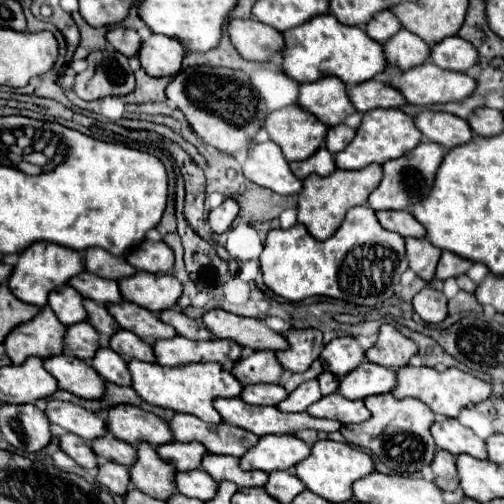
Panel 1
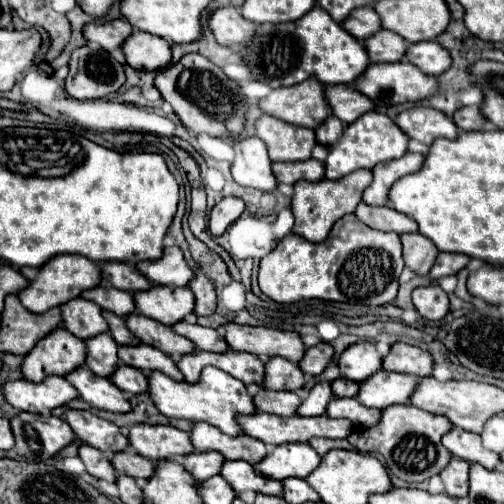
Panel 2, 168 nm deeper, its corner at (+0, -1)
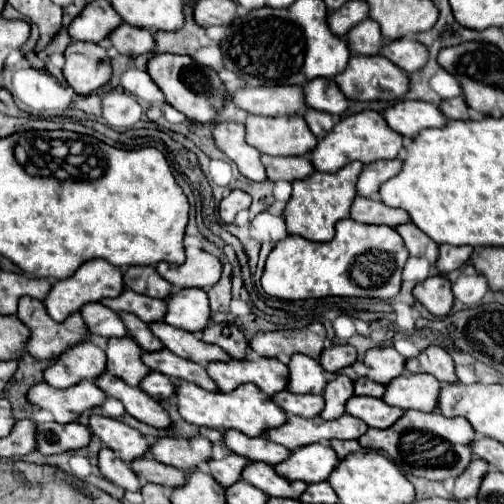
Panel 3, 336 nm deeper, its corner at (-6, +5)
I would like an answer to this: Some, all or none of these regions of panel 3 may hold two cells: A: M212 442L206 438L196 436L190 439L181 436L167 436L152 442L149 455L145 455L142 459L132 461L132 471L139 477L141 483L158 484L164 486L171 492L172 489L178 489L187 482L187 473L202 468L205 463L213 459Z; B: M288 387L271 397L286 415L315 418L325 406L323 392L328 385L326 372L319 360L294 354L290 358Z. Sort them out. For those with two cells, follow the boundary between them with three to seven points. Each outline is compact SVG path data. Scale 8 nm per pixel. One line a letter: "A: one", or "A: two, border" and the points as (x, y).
A: two, border (149, 454), (163, 464), (177, 467), (186, 473)
B: two, border (287, 389), (295, 393), (316, 393), (322, 395)

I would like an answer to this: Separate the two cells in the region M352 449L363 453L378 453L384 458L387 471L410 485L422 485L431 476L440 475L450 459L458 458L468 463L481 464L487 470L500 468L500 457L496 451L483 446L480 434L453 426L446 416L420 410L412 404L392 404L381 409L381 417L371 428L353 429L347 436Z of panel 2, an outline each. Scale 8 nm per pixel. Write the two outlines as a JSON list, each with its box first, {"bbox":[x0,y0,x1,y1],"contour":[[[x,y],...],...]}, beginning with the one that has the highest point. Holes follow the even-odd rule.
[{"bbox":[347,404,453,485],"contour":[[[392,404],[381,409],[381,417],[371,428],[353,429],[347,436],[352,449],[363,453],[378,453],[384,458],[387,471],[410,485],[422,485],[431,476],[440,475],[442,469],[453,458],[441,442],[444,433],[453,427],[446,416],[420,410],[412,404]]]},{"bbox":[441,426,500,470],"contour":[[[453,426],[444,433],[441,442],[454,458],[468,463],[481,464],[487,470],[500,468],[499,453],[486,449],[480,440],[480,434]]]}]

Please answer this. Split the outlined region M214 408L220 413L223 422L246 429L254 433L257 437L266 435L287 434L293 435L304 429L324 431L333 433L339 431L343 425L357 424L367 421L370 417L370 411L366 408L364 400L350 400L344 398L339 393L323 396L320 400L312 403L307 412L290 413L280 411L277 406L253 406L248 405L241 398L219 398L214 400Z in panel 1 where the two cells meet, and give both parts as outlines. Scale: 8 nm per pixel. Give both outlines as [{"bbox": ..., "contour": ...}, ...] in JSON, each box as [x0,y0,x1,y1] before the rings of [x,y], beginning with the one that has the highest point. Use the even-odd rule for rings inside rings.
[{"bbox":[307,393,371,425],"contour":[[[339,393],[323,396],[312,403],[307,412],[312,417],[340,421],[343,425],[362,423],[371,417],[364,400],[352,401]]]},{"bbox":[214,398,342,437],"contour":[[[219,398],[214,400],[214,408],[220,413],[223,422],[246,429],[250,433],[254,433],[257,437],[265,437],[266,435],[287,434],[293,435],[304,429],[324,431],[325,433],[333,433],[339,431],[342,427],[340,421],[324,418],[316,418],[309,415],[308,412],[290,413],[280,411],[277,406],[253,406],[248,405],[241,398]]]}]

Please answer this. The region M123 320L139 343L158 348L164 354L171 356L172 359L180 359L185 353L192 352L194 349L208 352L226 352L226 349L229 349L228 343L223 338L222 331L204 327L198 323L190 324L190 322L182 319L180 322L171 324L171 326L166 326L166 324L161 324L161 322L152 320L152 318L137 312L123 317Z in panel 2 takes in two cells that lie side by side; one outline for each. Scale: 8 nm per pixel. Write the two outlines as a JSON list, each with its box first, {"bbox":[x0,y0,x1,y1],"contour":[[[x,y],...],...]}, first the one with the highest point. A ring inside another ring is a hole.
[{"bbox":[123,312,195,359],"contour":[[[135,312],[123,317],[123,320],[139,343],[158,348],[172,359],[180,359],[185,353],[195,349],[191,340],[176,334],[171,326],[161,324],[148,316]]]},{"bbox":[171,319,229,352],"contour":[[[183,319],[171,324],[171,327],[176,334],[191,340],[197,350],[226,352],[226,349],[229,349],[228,343],[219,329],[204,327],[198,323],[190,324]]]}]

